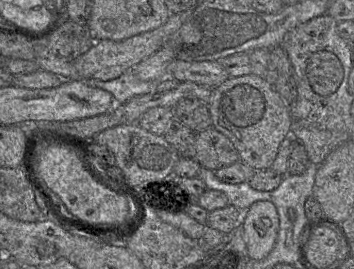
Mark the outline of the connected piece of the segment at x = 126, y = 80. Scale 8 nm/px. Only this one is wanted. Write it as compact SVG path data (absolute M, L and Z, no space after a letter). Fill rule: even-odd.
M128 69L118 78L110 81L98 79L84 81L91 86L108 91L112 94L115 104L122 105L133 97L156 93L156 87L160 80L141 81L134 74L133 69Z

